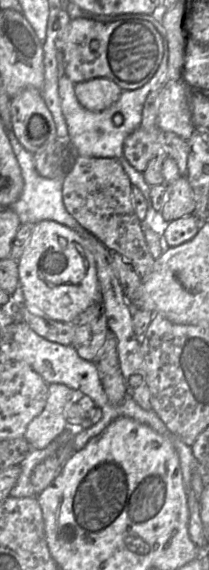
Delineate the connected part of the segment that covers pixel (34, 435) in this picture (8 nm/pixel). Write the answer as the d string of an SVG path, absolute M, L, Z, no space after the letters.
M63 384L48 385L48 396L46 404L42 412L36 416L27 426L24 433L24 439L33 450L41 450L51 444L67 427L65 420L65 407L68 403L77 403L82 397L83 393L75 391Z

